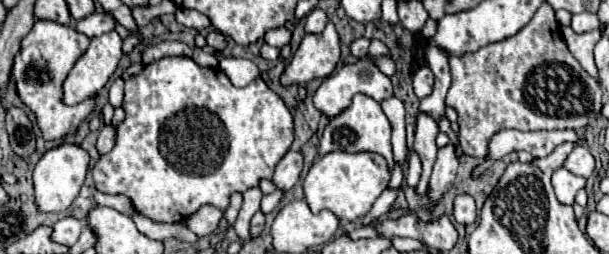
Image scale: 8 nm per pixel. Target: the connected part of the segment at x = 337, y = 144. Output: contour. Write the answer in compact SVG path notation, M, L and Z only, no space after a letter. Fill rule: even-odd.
M356 94L352 98L352 104L346 110L342 110L338 116L328 120L328 124L322 132L322 138L318 142L318 156L324 156L328 152L336 152L336 150L342 150L342 152L376 152L376 154L382 154L386 158L392 174L394 160L390 132L392 132L392 126L388 122L386 114L382 112L380 104L366 94Z

